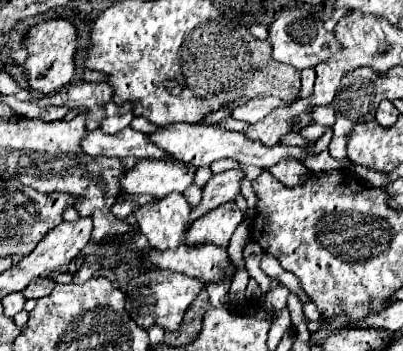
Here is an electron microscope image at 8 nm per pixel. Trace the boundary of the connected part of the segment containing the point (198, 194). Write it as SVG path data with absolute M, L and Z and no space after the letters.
M192 183L184 192L184 196L190 205L194 208L196 207L202 198L202 189L198 187L195 183Z

